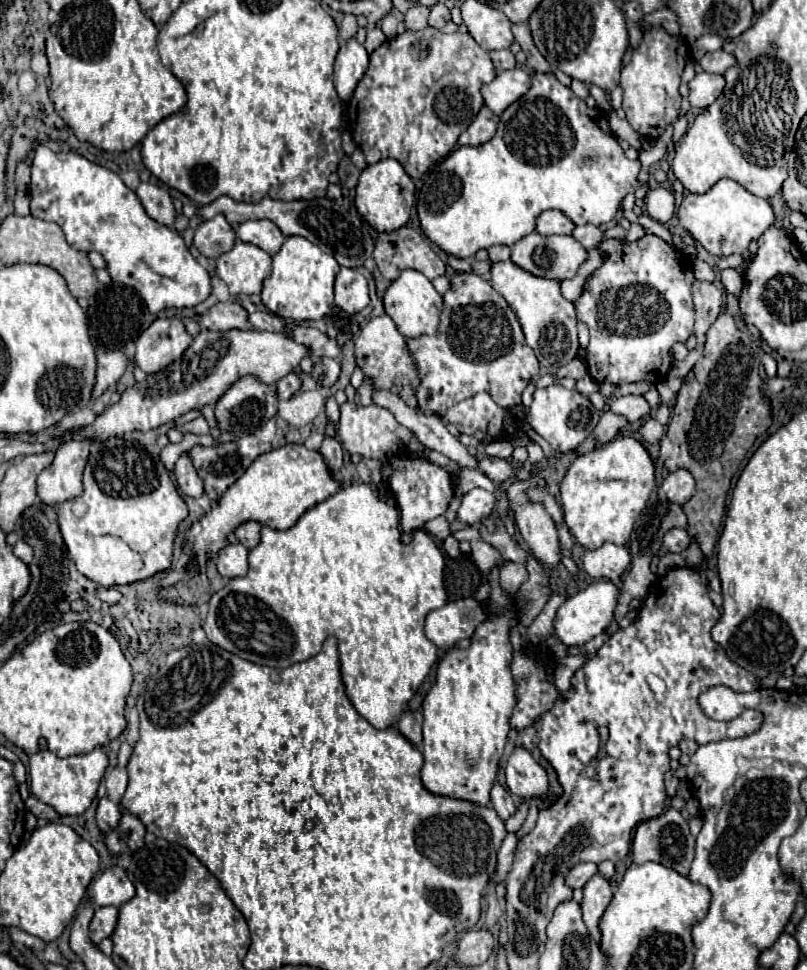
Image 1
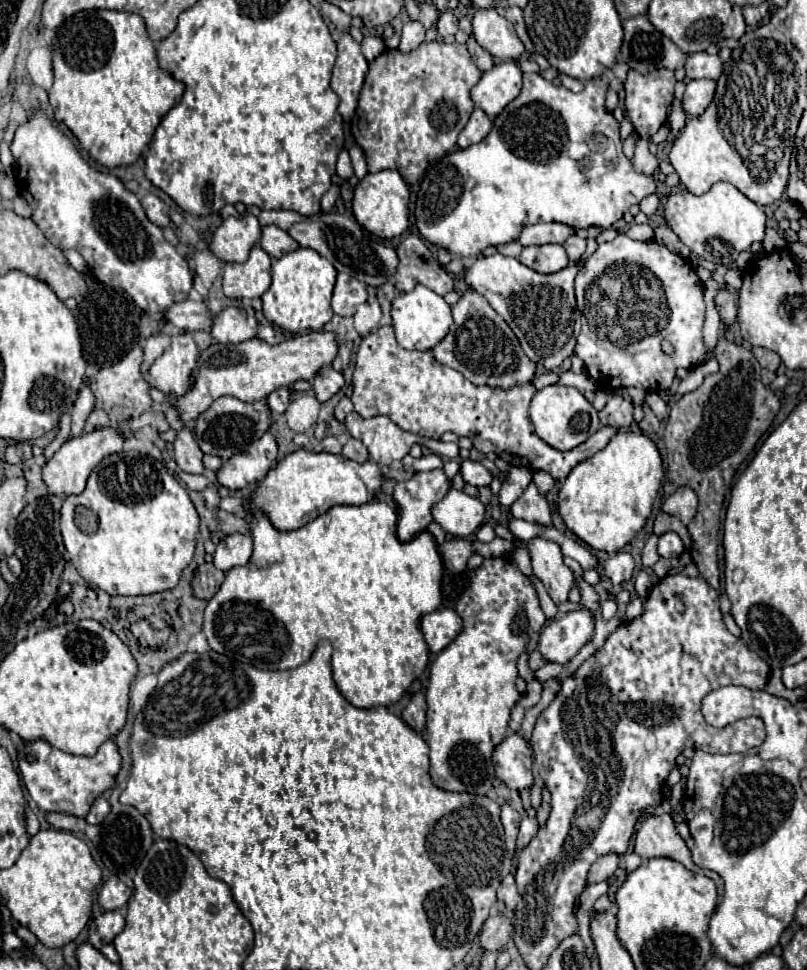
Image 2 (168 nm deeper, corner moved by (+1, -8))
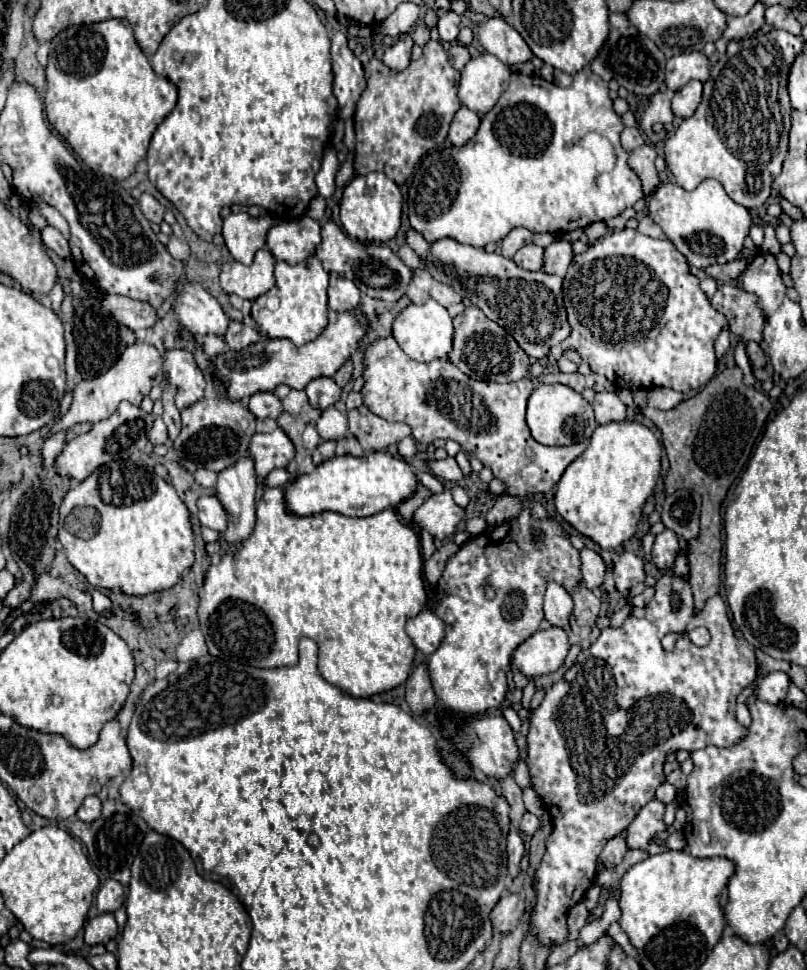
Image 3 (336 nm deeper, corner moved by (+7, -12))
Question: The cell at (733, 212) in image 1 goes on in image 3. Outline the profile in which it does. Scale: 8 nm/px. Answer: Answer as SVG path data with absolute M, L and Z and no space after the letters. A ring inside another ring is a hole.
M703 180L693 192L677 184L661 184L647 204L649 216L663 228L673 246L697 268L725 264L739 256L749 236L751 214L747 208L731 200L717 180Z

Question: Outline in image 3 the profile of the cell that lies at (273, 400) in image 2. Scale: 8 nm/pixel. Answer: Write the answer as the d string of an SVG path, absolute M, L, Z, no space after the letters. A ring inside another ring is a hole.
M259 392L251 396L249 410L255 414L257 420L265 420L265 418L277 420L279 414L283 412L283 406L281 406L281 400L273 392Z

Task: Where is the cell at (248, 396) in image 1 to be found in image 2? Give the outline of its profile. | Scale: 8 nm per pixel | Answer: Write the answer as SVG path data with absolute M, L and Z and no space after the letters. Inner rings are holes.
M223 396L211 404L209 410L205 410L195 420L195 440L203 454L219 456L221 460L227 460L239 452L243 452L249 444L259 440L271 426L271 410L265 402L241 402L231 396Z

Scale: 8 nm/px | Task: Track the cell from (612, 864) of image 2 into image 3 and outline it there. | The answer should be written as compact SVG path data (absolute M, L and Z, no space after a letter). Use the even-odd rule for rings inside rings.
M615 836L615 838L611 838L611 840L605 844L603 852L599 854L599 862L601 862L605 868L615 868L615 866L621 864L625 852L627 852L625 838L623 838L623 836Z

